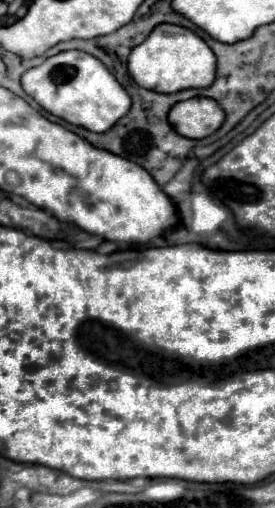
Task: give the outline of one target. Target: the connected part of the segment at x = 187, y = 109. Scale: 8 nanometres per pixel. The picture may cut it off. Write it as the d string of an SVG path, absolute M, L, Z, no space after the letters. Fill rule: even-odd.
M192 97L188 101L176 103L170 113L170 125L184 137L202 139L212 135L224 121L226 113L222 107L208 97Z

